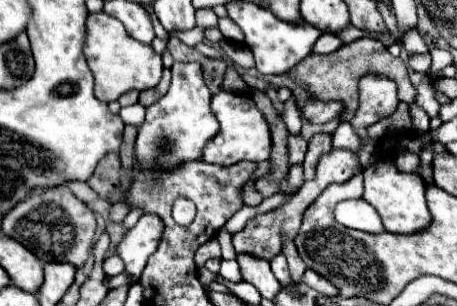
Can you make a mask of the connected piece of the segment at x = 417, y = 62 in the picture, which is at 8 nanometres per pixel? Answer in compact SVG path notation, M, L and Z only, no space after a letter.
M429 53L411 55L411 57L409 57L409 65L411 65L411 69L415 69L417 73L427 75L427 73L429 73L429 67L431 67L431 55L429 55Z

